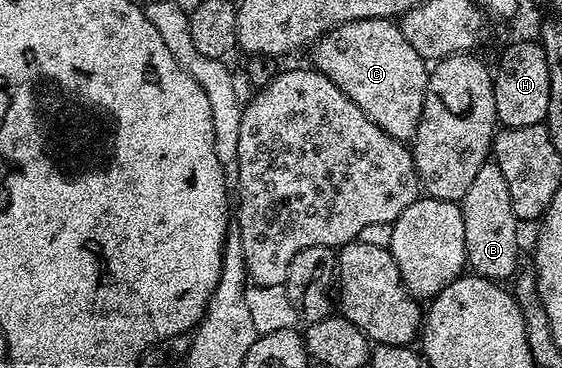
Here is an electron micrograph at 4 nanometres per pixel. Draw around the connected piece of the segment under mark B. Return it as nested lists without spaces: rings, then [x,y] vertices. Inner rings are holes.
[[[494,161],[485,162],[481,169],[477,169],[477,177],[469,184],[461,206],[465,217],[467,267],[482,279],[510,280],[520,266],[518,263],[521,223],[513,213],[513,205],[509,205],[509,185]]]

